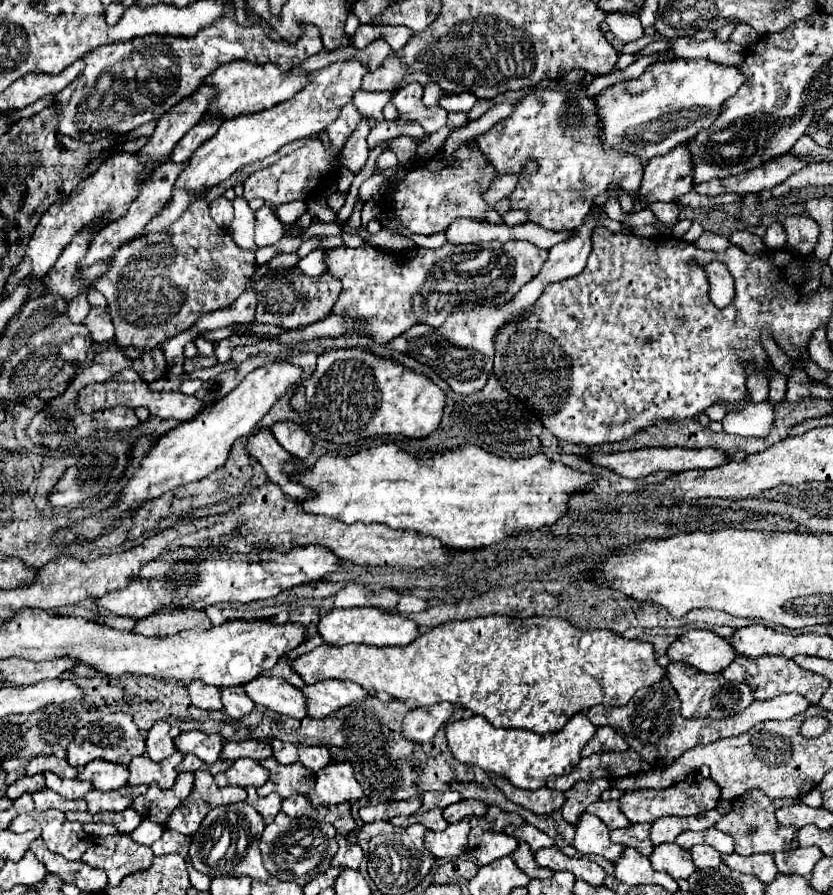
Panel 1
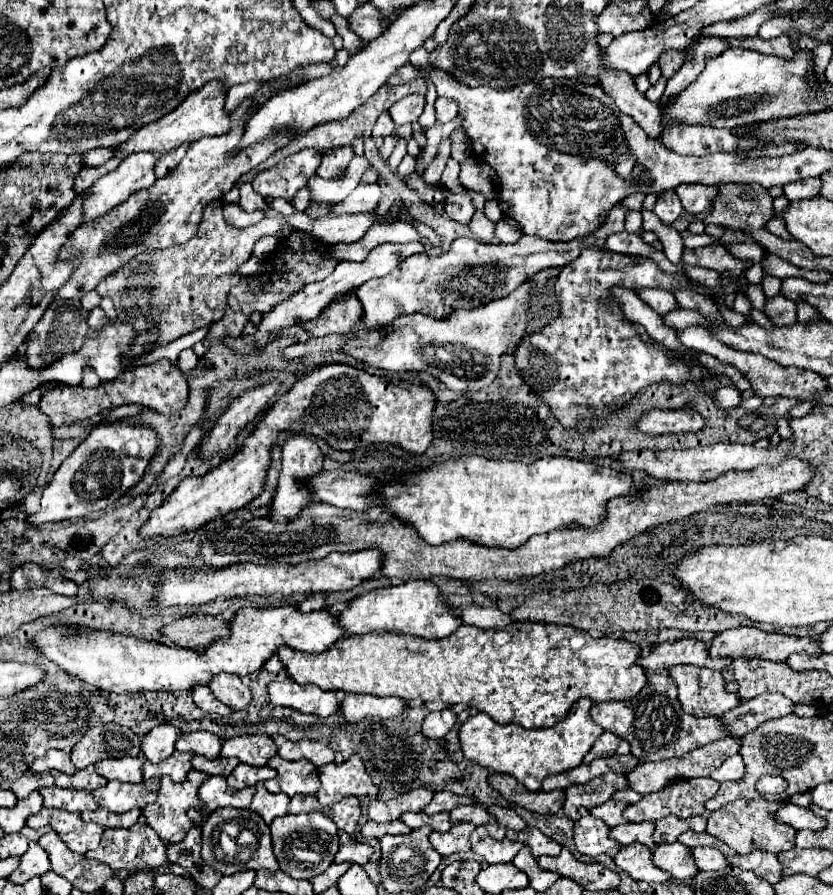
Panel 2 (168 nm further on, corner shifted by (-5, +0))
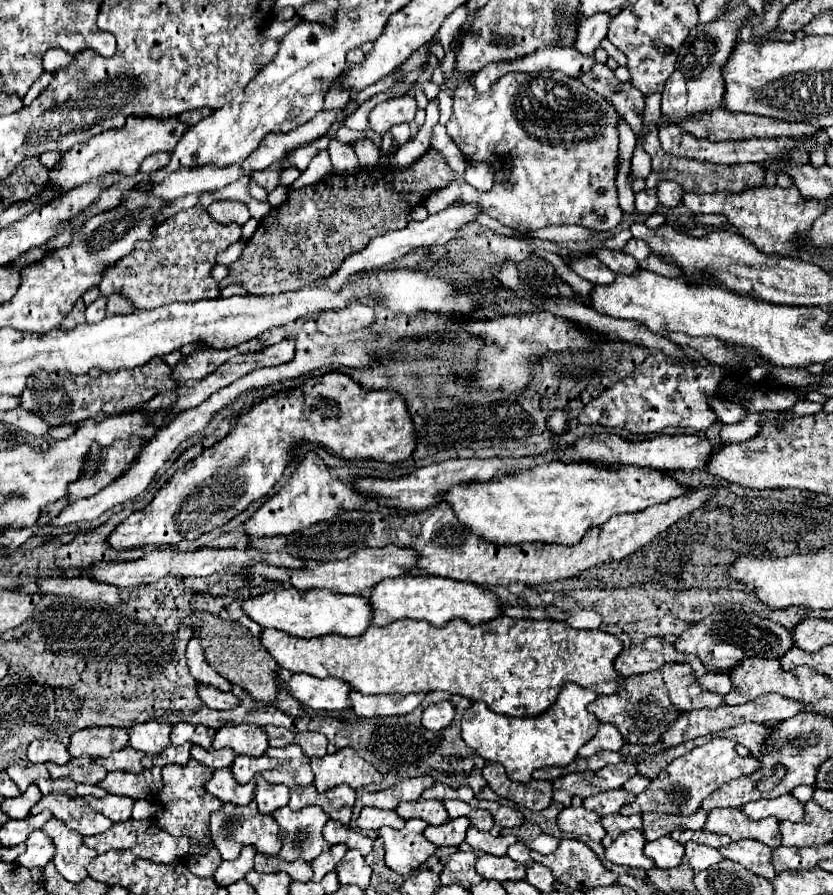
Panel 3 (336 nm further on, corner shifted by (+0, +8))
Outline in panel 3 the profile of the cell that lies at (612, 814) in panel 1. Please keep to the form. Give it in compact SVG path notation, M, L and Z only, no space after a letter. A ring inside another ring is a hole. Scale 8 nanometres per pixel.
M614 789L614 791L604 791L604 793L584 799L584 807L604 817L610 813L618 813L620 807L626 805L628 801L630 801L630 793L626 789Z

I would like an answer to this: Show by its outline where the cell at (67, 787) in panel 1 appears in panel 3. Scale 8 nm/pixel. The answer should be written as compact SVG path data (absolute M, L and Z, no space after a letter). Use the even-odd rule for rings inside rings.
M76 757L68 765L62 765L62 767L56 763L46 763L46 767L52 777L70 777L76 783L92 783L92 785L104 779L108 773L92 757Z

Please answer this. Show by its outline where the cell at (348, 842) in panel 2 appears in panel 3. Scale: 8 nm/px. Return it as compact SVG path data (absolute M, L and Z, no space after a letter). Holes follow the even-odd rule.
M332 819L324 825L324 839L330 845L346 843L350 849L360 849L362 855L368 855L372 851L372 839L370 837L364 837L364 835L356 833L354 829L350 829L348 825L342 825L342 823L332 821Z

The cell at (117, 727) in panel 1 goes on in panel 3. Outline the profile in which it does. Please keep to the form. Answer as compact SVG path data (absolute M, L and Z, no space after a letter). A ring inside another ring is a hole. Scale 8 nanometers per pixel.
M86 727L70 737L72 757L110 757L128 745L128 731L118 727Z

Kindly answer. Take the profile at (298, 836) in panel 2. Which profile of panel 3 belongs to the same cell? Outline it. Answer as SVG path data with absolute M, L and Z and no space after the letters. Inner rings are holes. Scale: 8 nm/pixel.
M282 807L272 817L280 827L282 849L278 855L284 861L312 861L330 849L330 843L322 837L322 827L330 817L320 807L304 807L300 811Z

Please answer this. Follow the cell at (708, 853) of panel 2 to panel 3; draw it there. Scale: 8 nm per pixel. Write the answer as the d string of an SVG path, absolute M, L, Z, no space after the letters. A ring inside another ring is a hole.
M688 841L684 847L686 847L684 857L686 857L688 865L690 865L694 871L704 871L704 869L708 869L710 865L716 865L716 863L724 861L724 857L722 857L714 847L706 847L706 845L692 843L692 841Z

